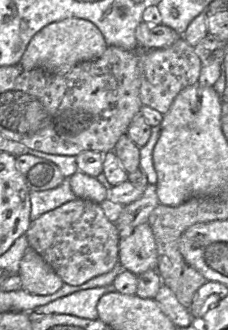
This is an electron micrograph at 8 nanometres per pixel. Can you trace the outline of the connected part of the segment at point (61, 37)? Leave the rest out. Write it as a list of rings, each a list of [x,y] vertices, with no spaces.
[[[67,18],[53,22],[36,33],[19,64],[25,70],[41,69],[53,74],[64,74],[79,63],[101,57],[107,47],[101,31],[94,23],[80,18]]]

